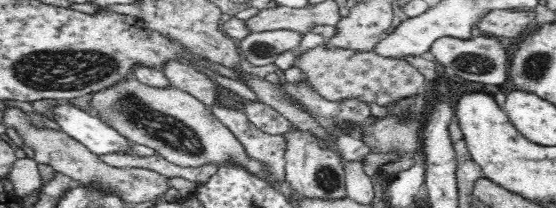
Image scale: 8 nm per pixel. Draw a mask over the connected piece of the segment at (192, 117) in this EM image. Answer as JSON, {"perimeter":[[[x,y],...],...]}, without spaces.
{"perimeter":[[[133,76],[123,79],[101,92],[91,94],[91,107],[109,127],[117,130],[127,141],[153,148],[157,155],[180,167],[199,168],[206,164],[216,167],[235,165],[267,181],[268,167],[247,155],[241,143],[195,96],[177,87],[157,88]]]}

